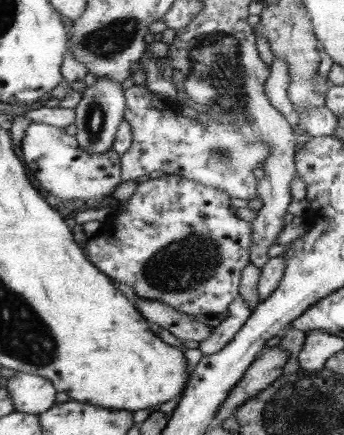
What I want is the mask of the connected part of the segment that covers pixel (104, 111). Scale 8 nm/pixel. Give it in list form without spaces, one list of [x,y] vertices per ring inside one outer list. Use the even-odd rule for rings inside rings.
[[[97,78],[96,83],[84,86],[79,104],[74,108],[76,114],[77,142],[89,152],[102,153],[111,149],[116,140],[118,126],[125,112],[125,90],[120,82],[108,78]]]

